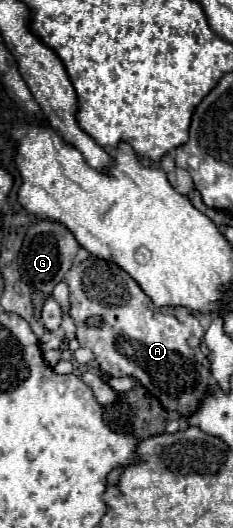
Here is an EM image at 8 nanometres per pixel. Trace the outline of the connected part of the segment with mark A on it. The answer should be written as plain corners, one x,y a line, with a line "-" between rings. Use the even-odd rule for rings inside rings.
88,256
84,262
74,264
70,272
64,276
64,282
70,288
70,304
72,304
70,316
78,328
76,340
80,342
80,346
86,346
94,352
100,370
114,378
126,374
134,376
148,392
152,392
162,402
170,418
190,416
194,408
198,408
198,402
206,396
206,390
212,384
208,358
200,350
204,328
200,326
198,318
192,316
188,308
182,306
164,306
164,308
154,306
154,302
144,294
144,290
136,284
136,280
128,272
124,272
118,264
96,256
-
94,314
100,314
104,318
104,328
88,328
84,324
84,320

